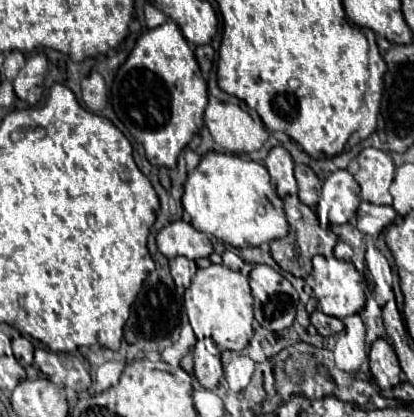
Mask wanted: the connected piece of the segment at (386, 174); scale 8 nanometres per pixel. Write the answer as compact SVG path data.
M364 148L358 154L360 170L354 174L362 188L362 200L370 204L392 204L390 184L394 180L394 162L388 152L378 148Z

